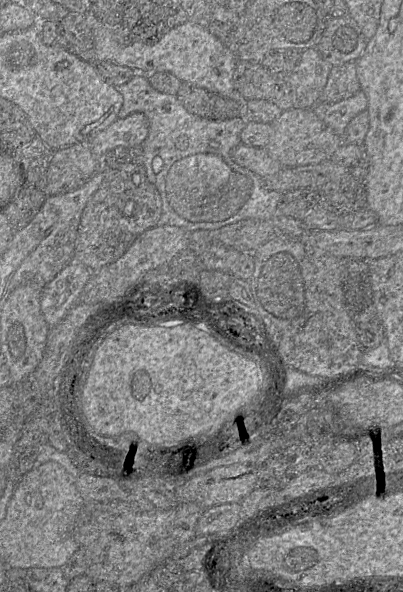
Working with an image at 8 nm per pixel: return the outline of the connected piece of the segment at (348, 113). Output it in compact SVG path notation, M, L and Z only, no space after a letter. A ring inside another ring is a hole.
M362 90L337 102L318 101L311 109L336 135L344 137L349 121L367 108L367 97Z

